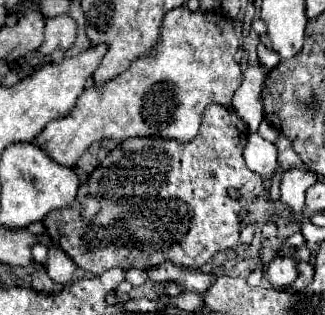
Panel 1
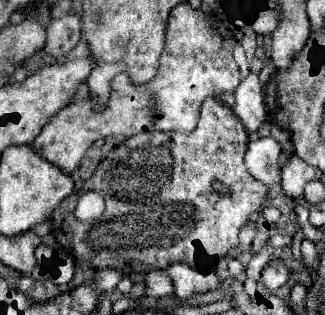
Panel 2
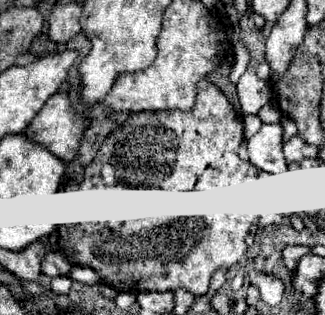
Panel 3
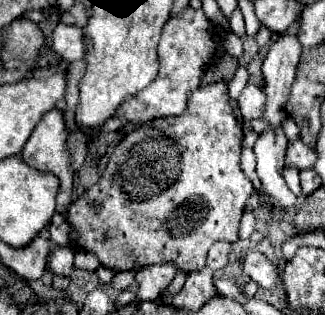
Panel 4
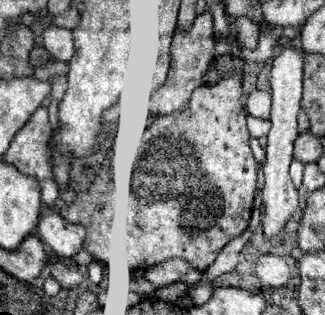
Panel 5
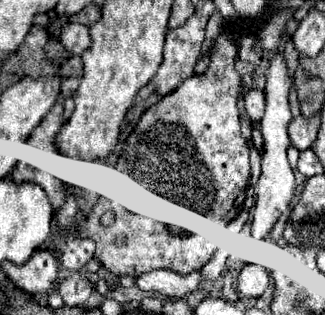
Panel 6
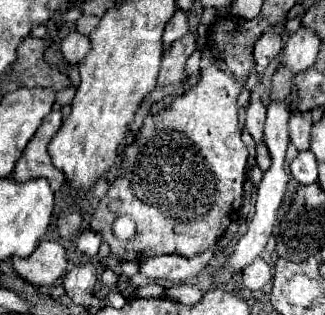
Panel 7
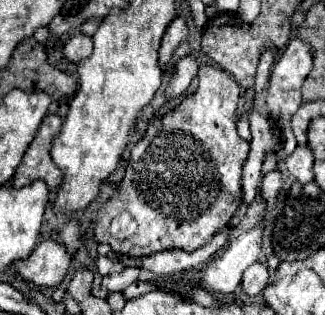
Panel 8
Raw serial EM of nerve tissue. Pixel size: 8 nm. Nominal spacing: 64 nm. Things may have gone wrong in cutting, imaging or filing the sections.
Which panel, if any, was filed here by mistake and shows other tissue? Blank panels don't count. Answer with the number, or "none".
none

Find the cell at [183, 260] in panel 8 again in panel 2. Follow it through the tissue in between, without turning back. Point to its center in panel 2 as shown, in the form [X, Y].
[160, 284]

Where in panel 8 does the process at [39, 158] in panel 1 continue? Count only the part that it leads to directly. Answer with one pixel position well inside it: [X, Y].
[4, 227]

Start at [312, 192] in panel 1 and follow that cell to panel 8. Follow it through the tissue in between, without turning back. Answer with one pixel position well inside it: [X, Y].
[300, 164]

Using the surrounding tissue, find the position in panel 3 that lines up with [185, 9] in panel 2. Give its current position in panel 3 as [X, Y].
[184, 0]

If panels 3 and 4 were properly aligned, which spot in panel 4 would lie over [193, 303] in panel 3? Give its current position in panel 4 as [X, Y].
[192, 281]

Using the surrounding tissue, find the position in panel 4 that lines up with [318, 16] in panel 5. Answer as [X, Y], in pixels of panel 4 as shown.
[312, 15]

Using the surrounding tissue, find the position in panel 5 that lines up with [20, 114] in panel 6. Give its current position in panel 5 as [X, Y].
[6, 117]

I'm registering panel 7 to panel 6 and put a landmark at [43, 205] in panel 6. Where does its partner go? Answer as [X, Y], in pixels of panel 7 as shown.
[47, 196]

